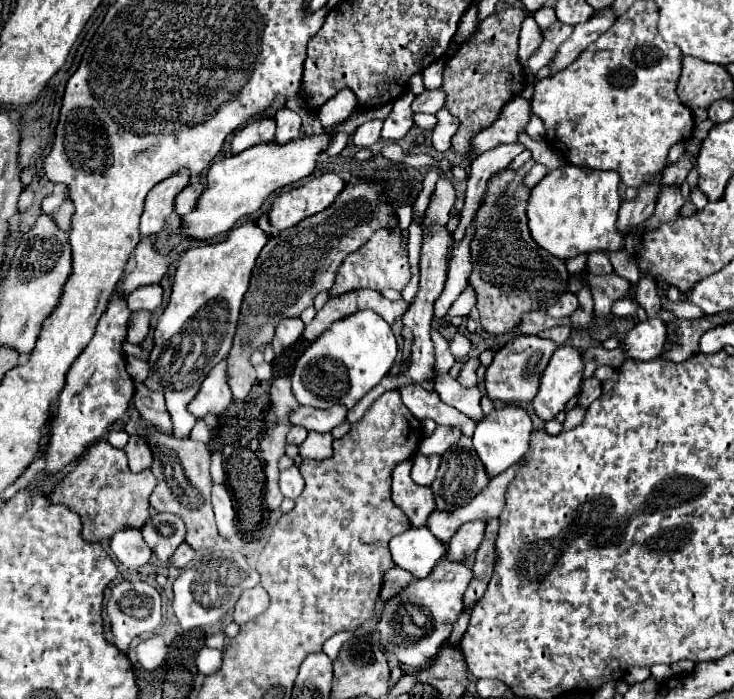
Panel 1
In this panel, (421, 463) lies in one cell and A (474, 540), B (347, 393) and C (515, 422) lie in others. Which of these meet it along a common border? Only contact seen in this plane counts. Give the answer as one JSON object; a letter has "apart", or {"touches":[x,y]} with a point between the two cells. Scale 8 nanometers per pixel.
{"A":"apart","B":"apart","C":"apart"}

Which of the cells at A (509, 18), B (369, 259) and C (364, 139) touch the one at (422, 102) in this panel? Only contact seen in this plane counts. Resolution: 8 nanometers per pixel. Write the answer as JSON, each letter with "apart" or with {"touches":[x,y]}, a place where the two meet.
{"A":{"touches":[446,96]},"B":"apart","C":"apart"}

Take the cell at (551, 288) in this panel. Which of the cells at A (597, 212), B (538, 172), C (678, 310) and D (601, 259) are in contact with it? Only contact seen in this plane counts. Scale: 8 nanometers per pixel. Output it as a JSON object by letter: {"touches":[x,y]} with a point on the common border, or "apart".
{"A":{"touches":[531,235]},"B":{"touches":[525,175]},"C":"apart","D":"apart"}

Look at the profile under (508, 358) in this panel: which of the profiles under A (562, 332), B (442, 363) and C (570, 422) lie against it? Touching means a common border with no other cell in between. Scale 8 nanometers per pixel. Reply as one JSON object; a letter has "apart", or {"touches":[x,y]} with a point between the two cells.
{"A":{"touches":[551,339]},"B":"apart","C":"apart"}

